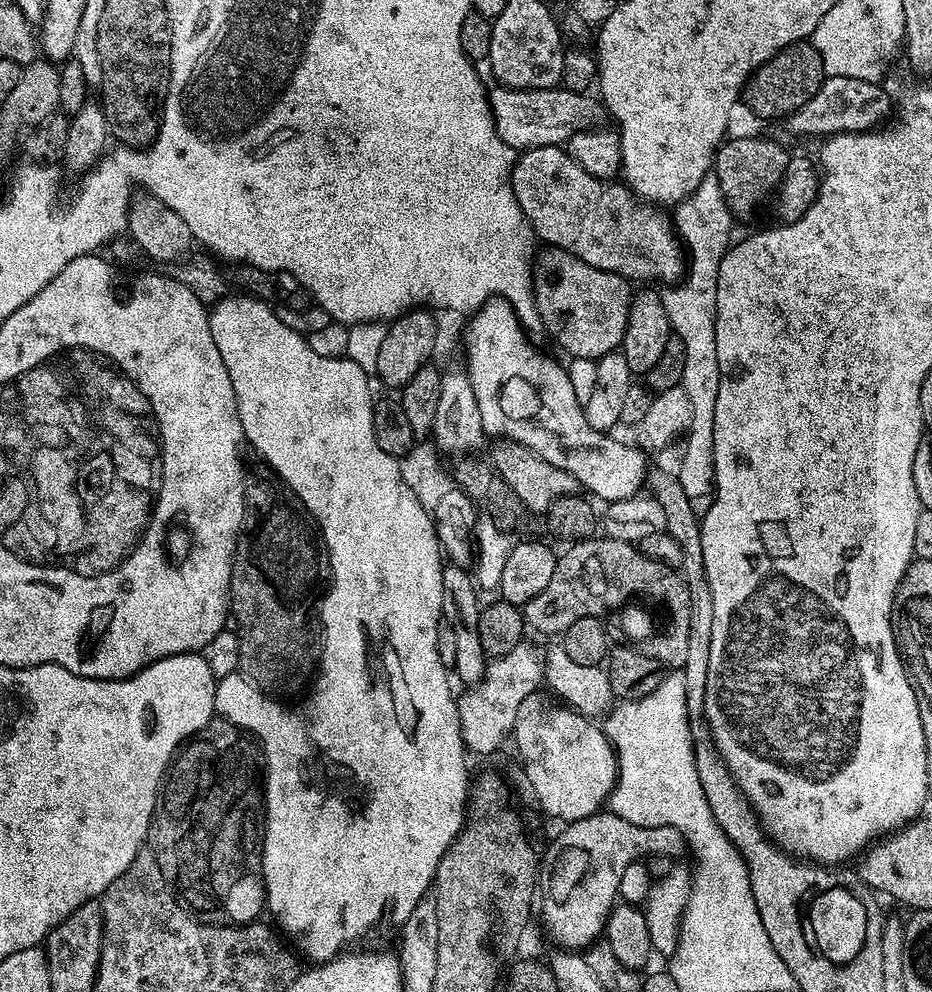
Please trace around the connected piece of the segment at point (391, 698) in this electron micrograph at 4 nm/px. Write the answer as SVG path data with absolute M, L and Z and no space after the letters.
M229 294L211 305L208 313L210 338L214 338L213 345L218 346L218 354L222 354L226 374L230 374L230 386L234 386L234 398L238 402L238 418L242 422L244 440L252 443L253 450L260 455L257 457L274 469L276 475L290 490L294 490L294 494L306 505L309 514L314 517L316 525L320 528L320 535L324 537L324 547L328 554L330 583L319 605L322 655L318 675L311 685L313 688L308 701L301 708L283 708L280 705L283 703L269 698L247 676L237 674L217 680L214 694L215 715L247 730L262 749L262 764L266 769L266 779L263 781L262 859L267 911L269 913L272 911L273 918L288 931L287 939L293 945L296 943L312 962L323 962L341 955L346 946L355 945L352 943L362 939L383 918L384 911L388 907L392 907L397 921L403 922L408 919L419 900L429 895L436 879L438 862L442 862L446 850L454 843L464 826L466 805L470 800L467 760L469 757L466 755L464 739L460 733L460 719L456 709L458 700L455 695L452 697L452 684L448 681L450 672L444 667L442 658L438 658L438 626L442 623L444 610L442 574L446 560L442 555L432 518L426 509L422 508L414 492L402 480L399 459L386 454L375 437L374 399L372 400L372 388L368 385L370 376L352 360L316 354L305 337L299 332L290 330L290 326L286 326L286 322L278 318L275 307L265 304L254 296L236 295L240 296Z

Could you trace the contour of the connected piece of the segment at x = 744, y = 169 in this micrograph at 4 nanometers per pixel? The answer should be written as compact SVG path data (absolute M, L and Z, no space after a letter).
M734 136L725 139L717 148L714 171L721 183L722 194L729 210L733 214L739 214L754 211L768 195L769 199L779 189L790 152L776 140L763 140L760 136Z

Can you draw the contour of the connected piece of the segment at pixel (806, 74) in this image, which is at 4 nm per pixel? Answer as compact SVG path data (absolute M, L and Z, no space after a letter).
M801 42L786 46L774 58L764 63L744 85L742 93L743 103L748 103L748 108L756 116L764 120L776 120L786 118L798 106L806 106L825 80L822 58L818 50L810 42Z

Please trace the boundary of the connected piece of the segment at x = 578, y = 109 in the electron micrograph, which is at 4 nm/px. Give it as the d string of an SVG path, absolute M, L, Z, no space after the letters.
M496 86L493 89L488 92L488 107L496 133L502 138L502 142L506 142L506 146L517 150L554 144L567 145L568 139L574 134L586 132L589 128L601 127L606 120L606 109L595 95L571 92L563 86L554 88Z

